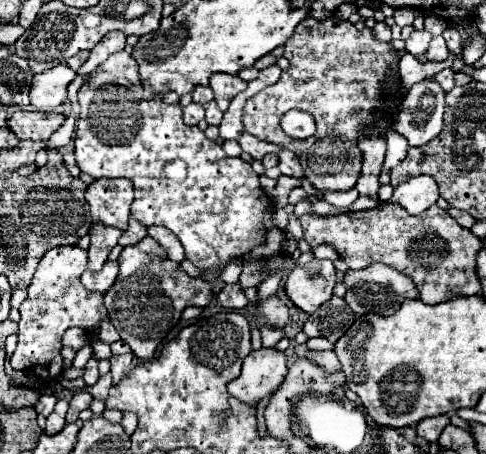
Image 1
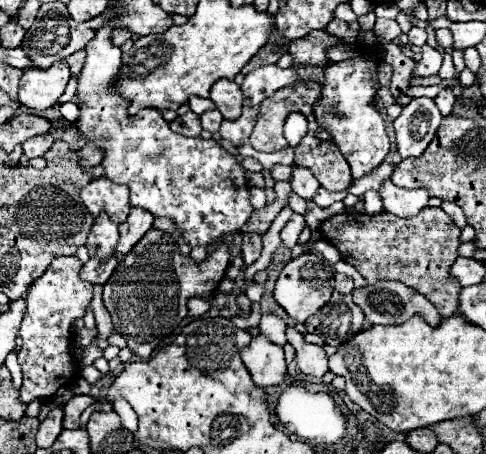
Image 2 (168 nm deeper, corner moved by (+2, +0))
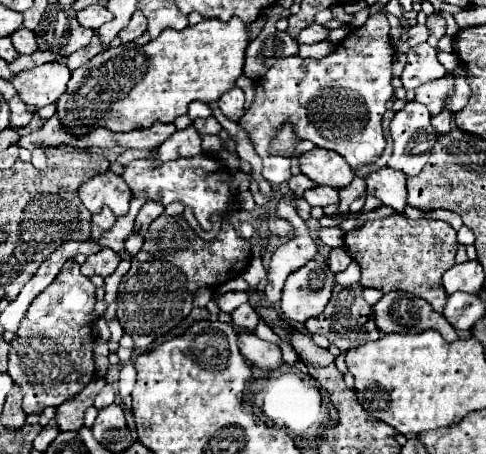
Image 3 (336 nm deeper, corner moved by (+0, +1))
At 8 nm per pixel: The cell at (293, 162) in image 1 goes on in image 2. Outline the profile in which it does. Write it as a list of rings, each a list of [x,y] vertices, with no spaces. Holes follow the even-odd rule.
[[[292,166],[292,176],[290,176],[290,186],[292,190],[302,196],[302,198],[312,198],[316,194],[316,190],[320,188],[318,180],[312,176],[312,172],[308,172],[306,168],[300,166]]]

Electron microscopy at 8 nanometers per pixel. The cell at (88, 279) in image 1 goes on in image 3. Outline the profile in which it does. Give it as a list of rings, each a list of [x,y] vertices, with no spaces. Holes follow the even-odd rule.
[[[102,249],[102,251],[98,251],[86,259],[86,263],[82,265],[82,275],[86,275],[86,277],[90,277],[90,275],[108,277],[114,273],[118,263],[120,263],[118,253],[114,253],[110,249]]]

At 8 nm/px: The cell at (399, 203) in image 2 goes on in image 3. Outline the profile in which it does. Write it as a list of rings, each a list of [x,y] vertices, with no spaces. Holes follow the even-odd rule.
[[[382,167],[366,177],[366,195],[378,197],[384,205],[394,211],[404,211],[406,207],[406,175],[390,167]]]

